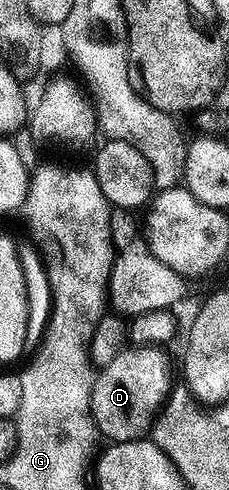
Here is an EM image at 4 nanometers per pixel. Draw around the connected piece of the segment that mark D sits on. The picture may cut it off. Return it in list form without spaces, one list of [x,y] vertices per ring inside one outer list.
[[[129,345],[119,352],[115,361],[111,361],[111,365],[100,368],[96,372],[91,393],[93,424],[104,438],[106,435],[109,443],[126,443],[150,434],[154,419],[157,418],[165,405],[165,400],[169,398],[175,387],[173,367],[169,364],[169,355],[165,351],[168,350],[161,345]]]

